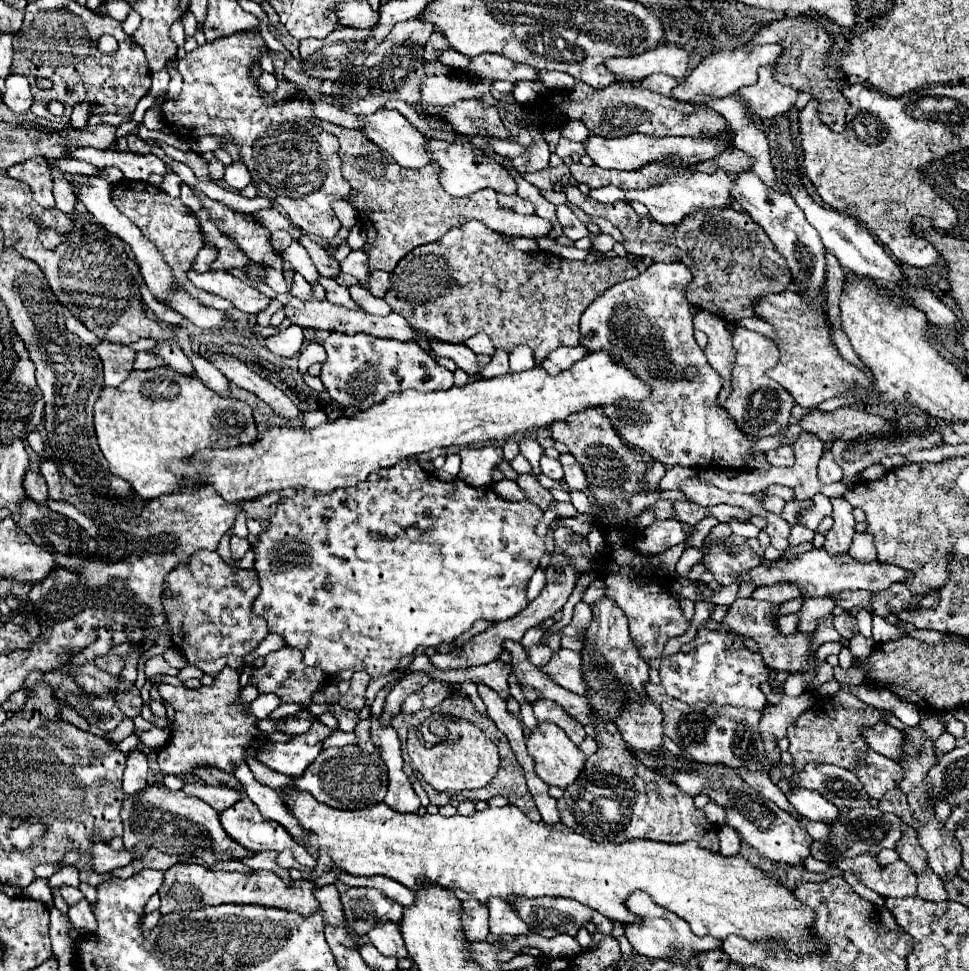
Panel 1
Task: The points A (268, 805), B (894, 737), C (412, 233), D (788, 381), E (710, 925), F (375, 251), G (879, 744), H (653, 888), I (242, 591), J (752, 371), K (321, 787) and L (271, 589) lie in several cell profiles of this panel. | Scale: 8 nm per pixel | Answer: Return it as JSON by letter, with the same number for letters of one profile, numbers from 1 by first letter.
{"A":1,"B":2,"C":3,"D":4,"E":5,"F":3,"G":2,"H":5,"I":6,"J":7,"K":8,"L":9}

